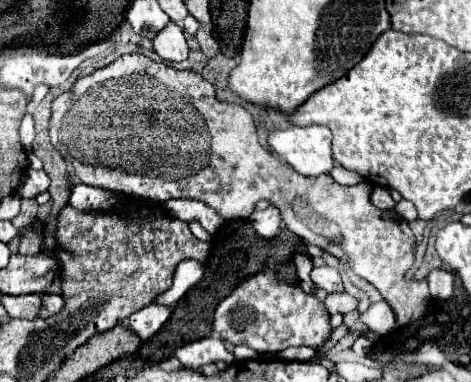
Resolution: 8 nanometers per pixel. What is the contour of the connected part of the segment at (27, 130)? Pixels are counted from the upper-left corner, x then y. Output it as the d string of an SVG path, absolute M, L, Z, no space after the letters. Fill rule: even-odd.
M27 114L21 122L21 144L27 152L33 150L33 140L35 140L35 130L33 130L33 116Z

